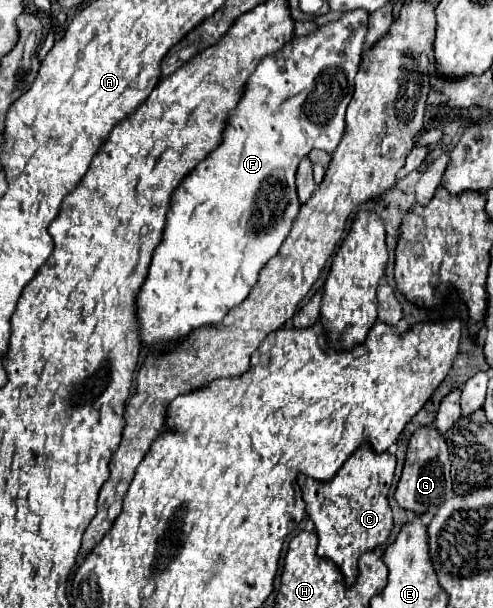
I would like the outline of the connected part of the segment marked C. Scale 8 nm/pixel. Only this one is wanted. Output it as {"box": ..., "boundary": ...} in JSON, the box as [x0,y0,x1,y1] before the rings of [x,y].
{"box":[298,442,396,586],"boundary":[[[364,442],[348,462],[334,474],[332,480],[318,482],[306,474],[298,474],[306,512],[316,524],[320,538],[318,556],[326,556],[336,562],[346,578],[346,586],[352,586],[358,576],[358,558],[384,544],[392,530],[392,510],[388,504],[388,490],[394,478],[396,456],[384,452],[376,454],[370,442]]]}

